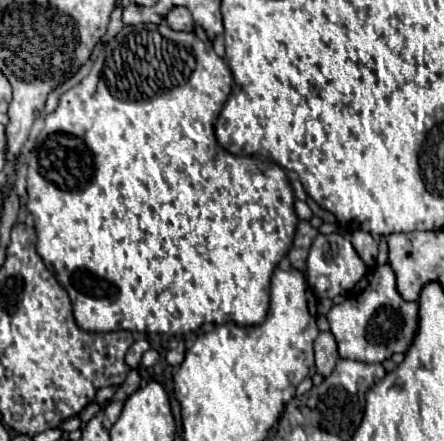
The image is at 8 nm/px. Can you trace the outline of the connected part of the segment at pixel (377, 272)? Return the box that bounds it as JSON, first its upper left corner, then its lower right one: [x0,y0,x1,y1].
[327,265,419,363]

